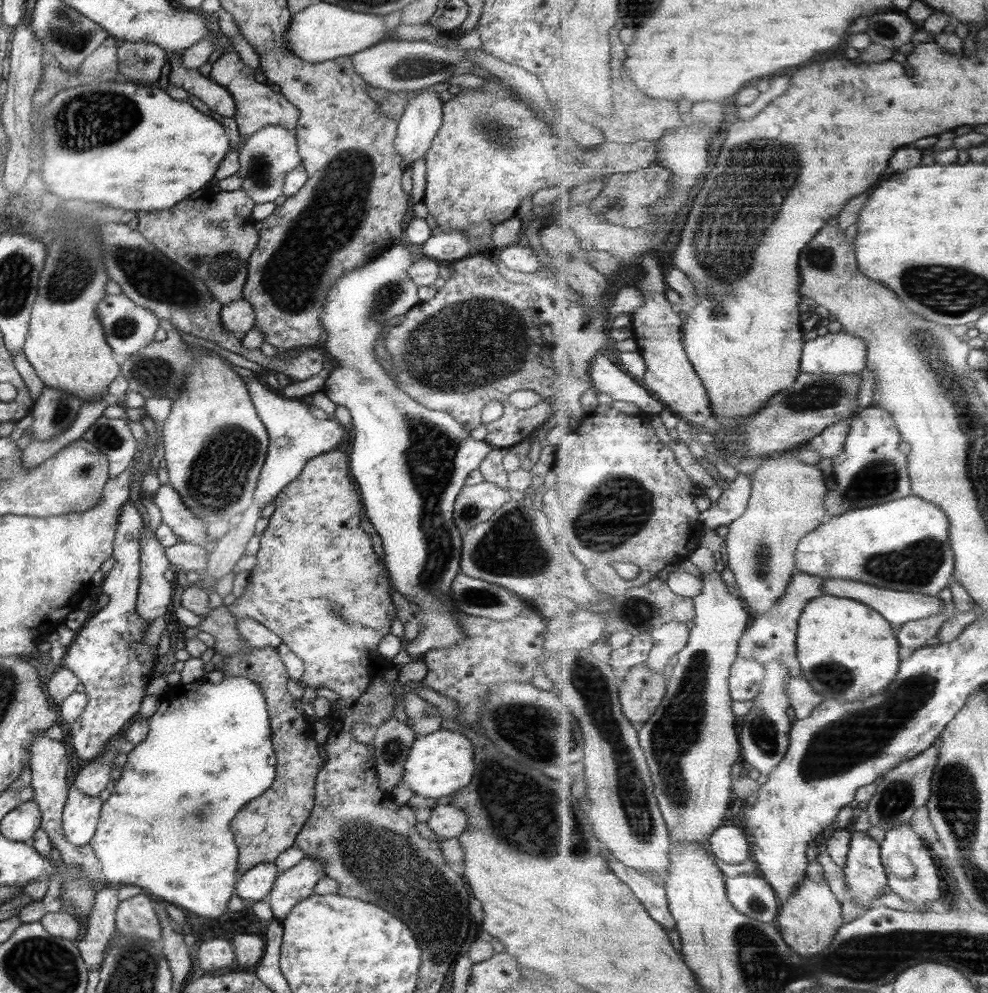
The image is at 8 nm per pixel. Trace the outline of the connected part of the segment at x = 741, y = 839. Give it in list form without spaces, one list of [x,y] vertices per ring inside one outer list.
[[[733,825],[720,826],[709,840],[709,851],[727,864],[743,864],[753,856],[749,839],[743,831],[744,828]]]

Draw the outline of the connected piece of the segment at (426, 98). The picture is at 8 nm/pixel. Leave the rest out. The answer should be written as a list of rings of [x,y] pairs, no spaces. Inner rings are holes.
[[[413,93],[403,109],[392,147],[398,153],[403,168],[412,166],[415,160],[424,158],[442,125],[442,102],[437,93]]]

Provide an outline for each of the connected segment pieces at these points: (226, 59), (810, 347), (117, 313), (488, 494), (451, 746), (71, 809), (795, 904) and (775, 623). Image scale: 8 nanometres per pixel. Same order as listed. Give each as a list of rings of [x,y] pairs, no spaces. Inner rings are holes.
[[[227,50],[221,54],[218,60],[212,64],[207,78],[231,95],[235,107],[232,119],[237,125],[238,133],[245,139],[257,130],[261,130],[263,126],[280,126],[285,130],[294,131],[299,111],[290,102],[287,102],[281,93],[275,93],[269,89],[267,83],[256,82],[254,70],[242,64],[234,50]]]
[[[845,330],[817,336],[805,343],[802,372],[813,374],[859,374],[868,364],[868,346],[864,338]]]
[[[123,293],[105,295],[96,304],[96,317],[112,354],[124,357],[137,353],[145,345],[153,342],[153,333],[158,327],[158,318],[150,310],[137,306]]]
[[[489,482],[477,485],[463,485],[455,497],[452,521],[461,537],[476,524],[485,522],[498,508],[501,508],[511,493]]]
[[[439,729],[431,734],[413,741],[405,757],[401,781],[416,795],[423,798],[439,798],[453,794],[463,788],[470,780],[474,771],[473,744],[457,731]]]
[[[73,785],[68,788],[62,810],[62,833],[67,842],[75,846],[88,844],[98,823],[101,803],[98,796],[87,796]]]
[[[806,877],[797,887],[795,895],[780,904],[776,925],[789,947],[805,958],[813,958],[825,951],[844,926],[842,903],[835,898],[826,881],[815,882]]]
[[[795,572],[787,592],[777,601],[777,604],[767,614],[759,617],[753,616],[748,629],[741,637],[738,656],[762,663],[782,660],[788,663],[791,676],[803,675],[796,643],[798,626],[804,607],[808,605],[808,602],[823,595],[824,578],[806,572]]]

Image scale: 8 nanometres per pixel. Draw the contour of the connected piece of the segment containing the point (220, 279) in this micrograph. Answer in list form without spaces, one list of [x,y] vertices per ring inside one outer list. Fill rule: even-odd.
[[[241,188],[233,192],[209,189],[205,190],[205,194],[201,197],[194,199],[185,197],[168,210],[157,213],[137,212],[136,230],[163,256],[202,280],[212,297],[224,305],[242,299],[242,288],[247,278],[247,263],[253,249],[256,248],[259,236],[258,224],[252,218],[254,208],[256,208],[254,203]]]

